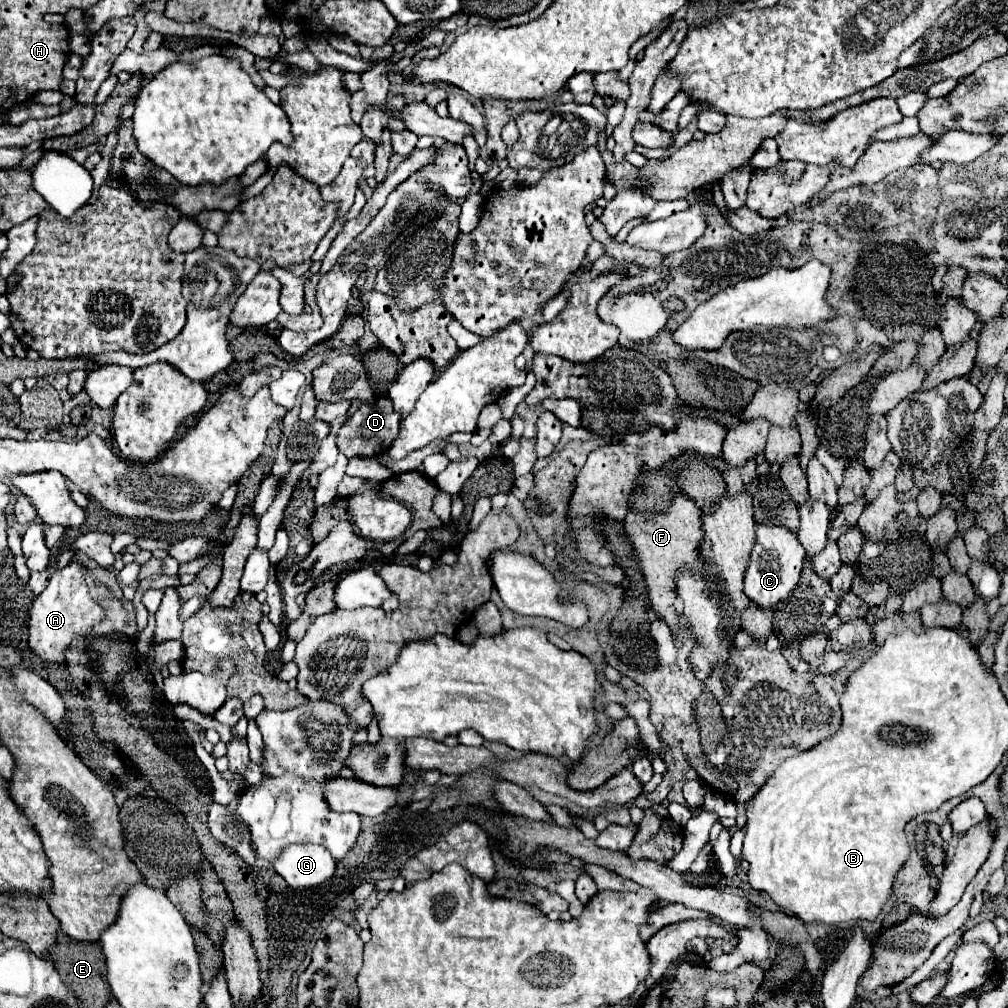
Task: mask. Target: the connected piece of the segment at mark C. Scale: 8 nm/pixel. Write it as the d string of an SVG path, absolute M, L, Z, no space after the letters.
M756 522L756 544L748 558L746 574L744 574L744 592L750 600L760 604L762 608L776 608L784 602L794 586L798 584L800 572L804 568L806 550L800 544L798 536L780 524L760 524Z

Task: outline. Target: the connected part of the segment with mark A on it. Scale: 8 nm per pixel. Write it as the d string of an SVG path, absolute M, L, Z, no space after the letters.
M68 564L52 576L50 584L44 588L42 594L38 594L36 602L32 604L30 626L28 626L28 632L30 632L28 644L42 660L64 662L64 650L70 646L74 634L88 634L92 624L102 618L104 618L104 612L90 598L86 582L84 582L84 574L80 572L80 566Z

